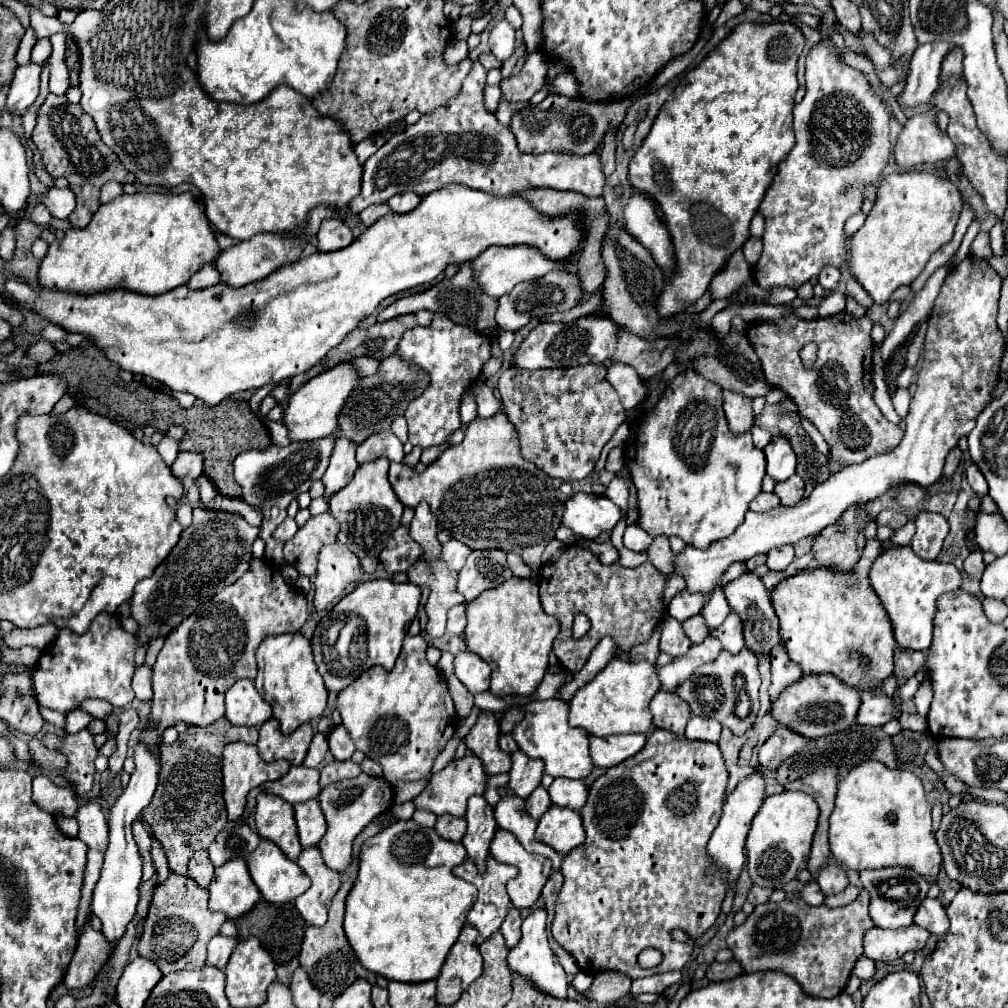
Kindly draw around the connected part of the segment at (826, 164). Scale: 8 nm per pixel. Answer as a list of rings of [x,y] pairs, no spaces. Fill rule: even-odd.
[[[818,41],[806,57],[806,95],[794,107],[794,133],[796,145],[790,155],[780,163],[778,175],[768,189],[760,213],[764,215],[764,251],[754,267],[754,283],[766,291],[776,287],[798,289],[812,277],[832,265],[844,267],[848,263],[844,223],[850,215],[858,213],[864,201],[864,189],[878,183],[880,173],[890,159],[890,109],[872,91],[866,75],[848,67],[834,45],[834,41]]]

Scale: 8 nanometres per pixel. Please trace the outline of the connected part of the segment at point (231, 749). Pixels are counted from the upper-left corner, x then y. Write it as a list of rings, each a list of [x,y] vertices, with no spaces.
[[[228,743],[224,747],[224,761],[222,761],[222,775],[224,775],[224,801],[226,801],[226,811],[228,811],[228,819],[230,821],[238,821],[244,805],[246,805],[246,795],[250,793],[250,789],[258,787],[260,783],[272,781],[272,779],[280,779],[282,775],[288,773],[290,763],[288,761],[276,761],[276,763],[266,763],[254,745],[248,743]]]

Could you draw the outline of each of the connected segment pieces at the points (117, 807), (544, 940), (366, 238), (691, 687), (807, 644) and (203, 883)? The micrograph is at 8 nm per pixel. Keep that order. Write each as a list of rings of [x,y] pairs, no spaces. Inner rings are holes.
[[[142,737],[134,745],[134,765],[136,767],[134,767],[134,771],[130,775],[128,787],[124,789],[124,793],[118,797],[118,801],[110,809],[110,823],[108,823],[110,825],[110,843],[108,843],[108,851],[106,851],[106,857],[104,857],[100,879],[98,879],[96,887],[94,887],[92,913],[100,917],[104,941],[108,945],[112,945],[112,951],[110,951],[106,963],[102,963],[102,967],[96,973],[96,977],[90,983],[90,987],[96,987],[100,983],[100,975],[106,973],[106,967],[108,967],[108,963],[112,959],[112,953],[116,951],[116,947],[118,947],[124,931],[126,931],[126,925],[136,915],[136,903],[138,903],[138,897],[140,897],[142,857],[140,857],[138,845],[132,839],[132,823],[138,819],[140,811],[150,805],[150,799],[154,797],[154,791],[156,791],[156,785],[158,785],[158,775],[160,775],[158,755],[142,741]]]
[[[532,907],[530,915],[524,919],[522,923],[522,937],[520,943],[516,943],[516,947],[510,949],[508,955],[508,965],[512,971],[518,971],[520,975],[528,977],[532,981],[532,985],[538,991],[544,991],[546,995],[552,997],[566,997],[566,989],[568,989],[568,979],[566,979],[566,971],[562,969],[562,965],[558,963],[558,957],[552,953],[550,943],[548,943],[548,933],[546,933],[546,909],[540,907]]]
[[[452,185],[452,187],[444,187],[440,191],[430,193],[426,199],[422,199],[422,203],[416,207],[416,211],[404,213],[404,215],[394,215],[394,213],[386,213],[382,219],[378,219],[372,227],[368,227],[356,241],[352,241],[348,247],[332,251],[332,253],[314,253],[306,259],[300,259],[288,267],[278,269],[276,273],[268,275],[262,281],[244,285],[244,287],[230,287],[226,283],[218,283],[206,289],[190,289],[188,285],[180,285],[164,295],[156,295],[156,297],[146,297],[146,295],[138,295],[138,293],[130,293],[130,291],[106,291],[106,293],[96,293],[96,295],[70,295],[70,293],[58,293],[58,291],[44,291],[40,287],[30,287],[28,283],[24,283],[24,279],[18,277],[6,277],[6,291],[24,307],[30,307],[34,311],[38,311],[42,317],[50,319],[52,323],[64,327],[70,333],[84,333],[88,337],[92,337],[96,341],[96,345],[100,349],[104,349],[106,357],[110,361],[114,361],[116,365],[120,365],[124,371],[130,371],[134,375],[142,375],[142,377],[150,377],[154,381],[160,381],[164,385],[168,385],[172,391],[184,391],[184,393],[192,393],[196,399],[204,401],[206,405],[218,405],[222,399],[226,399],[232,393],[240,393],[240,391],[248,391],[248,389],[258,389],[262,385],[270,385],[270,383],[280,383],[284,379],[292,379],[294,375],[300,375],[304,371],[308,371],[310,367],[314,367],[316,363],[320,363],[324,359],[324,355],[336,347],[350,331],[354,331],[358,327],[358,323],[362,319],[366,319],[368,315],[372,315],[378,307],[380,301],[384,301],[386,297],[412,289],[416,285],[422,283],[430,283],[432,279],[436,279],[444,267],[448,263],[464,263],[464,261],[472,261],[476,259],[488,245],[532,245],[538,247],[548,259],[568,259],[568,255],[574,255],[576,251],[580,251],[580,241],[584,239],[584,235],[580,233],[580,225],[578,225],[578,217],[572,213],[568,217],[546,217],[542,213],[538,213],[536,209],[530,207],[530,203],[518,195],[508,195],[508,197],[494,197],[494,195],[486,195],[482,191],[474,191],[468,189],[464,185]]]
[[[742,649],[742,651],[736,653],[736,655],[732,655],[732,653],[728,653],[728,651],[720,651],[720,655],[718,655],[712,663],[706,663],[704,667],[698,667],[698,669],[694,671],[694,675],[676,689],[676,693],[690,705],[690,709],[692,709],[694,715],[710,717],[710,713],[712,713],[714,719],[718,717],[718,721],[720,721],[724,727],[728,727],[734,735],[740,737],[740,735],[744,735],[744,733],[754,725],[754,721],[756,721],[756,713],[758,713],[758,689],[760,689],[758,659],[756,659],[748,649]],[[736,675],[742,675],[742,679],[744,679],[744,691],[746,691],[746,695],[748,695],[748,699],[750,699],[750,703],[752,703],[750,713],[748,713],[746,719],[738,719],[738,717],[734,715],[736,703],[738,703],[738,693],[736,693],[736,685],[734,685]]]
[[[868,539],[860,563],[852,575],[842,575],[830,569],[804,569],[780,581],[770,591],[772,607],[780,619],[780,637],[790,659],[800,665],[804,675],[818,671],[842,679],[858,689],[876,689],[892,673],[894,663],[894,633],[876,593],[868,583],[868,571],[880,553],[882,543]],[[864,653],[872,663],[868,673],[860,671],[856,655]]]
[[[196,851],[188,861],[188,877],[194,879],[200,887],[208,887],[214,877],[214,865],[208,859],[206,851]]]

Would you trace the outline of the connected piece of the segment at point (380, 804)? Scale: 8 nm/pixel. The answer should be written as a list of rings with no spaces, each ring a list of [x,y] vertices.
[[[360,773],[354,779],[344,779],[344,781],[338,781],[338,783],[332,783],[328,787],[324,787],[320,797],[318,797],[318,801],[320,801],[320,809],[324,811],[326,823],[328,823],[328,831],[320,839],[318,849],[322,851],[324,863],[332,871],[340,873],[352,861],[352,841],[354,841],[354,837],[372,819],[376,819],[380,813],[384,813],[384,811],[388,811],[392,807],[392,803],[394,803],[394,789],[382,777],[370,777],[366,773]]]

